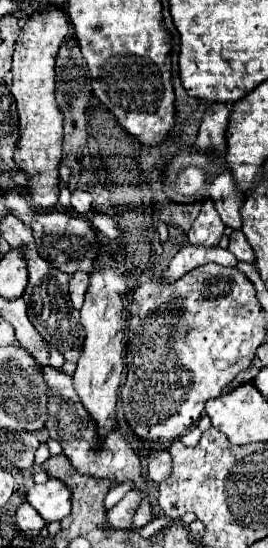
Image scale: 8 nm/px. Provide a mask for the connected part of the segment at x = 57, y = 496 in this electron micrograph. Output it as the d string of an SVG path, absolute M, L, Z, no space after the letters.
M47 479L27 491L31 507L47 521L61 521L71 511L71 493L59 479Z

